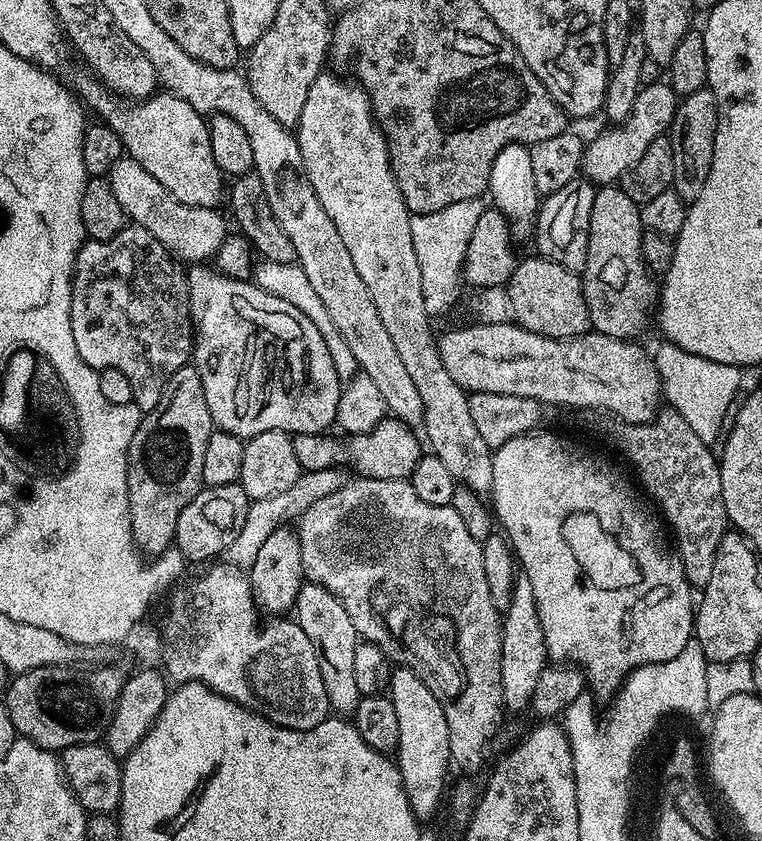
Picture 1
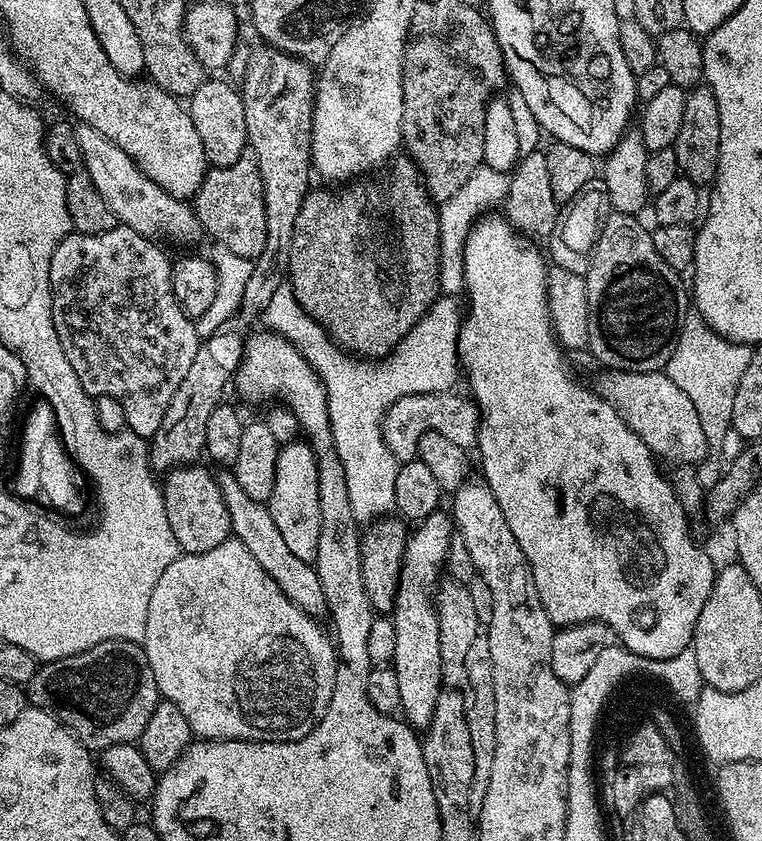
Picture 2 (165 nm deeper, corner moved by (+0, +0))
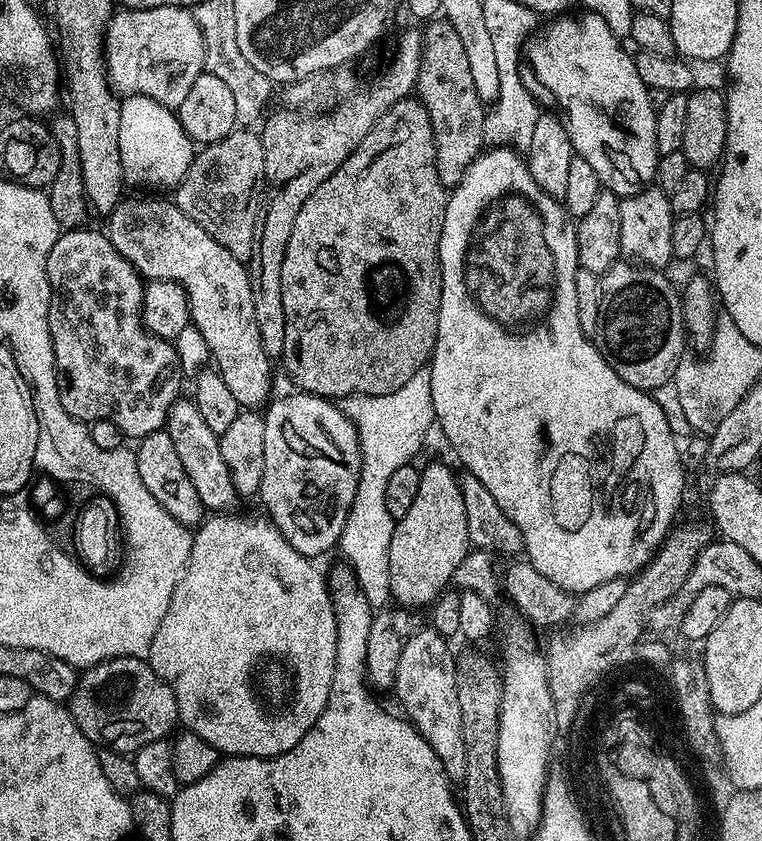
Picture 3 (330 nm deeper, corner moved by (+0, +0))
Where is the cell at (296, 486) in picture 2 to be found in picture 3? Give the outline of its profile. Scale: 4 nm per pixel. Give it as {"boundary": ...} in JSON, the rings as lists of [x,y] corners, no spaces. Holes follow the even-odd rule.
{"boundary":[[[297,391],[295,395],[273,399],[263,413],[266,422],[266,462],[262,462],[262,486],[258,500],[264,503],[263,511],[267,519],[272,521],[282,538],[298,550],[298,554],[317,558],[339,545],[350,506],[354,502],[354,490],[358,486],[360,443],[350,418],[346,418],[344,411],[331,399],[310,396],[302,391]]]}

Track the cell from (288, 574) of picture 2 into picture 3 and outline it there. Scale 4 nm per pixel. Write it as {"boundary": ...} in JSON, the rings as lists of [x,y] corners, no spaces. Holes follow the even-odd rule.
{"boundary":[[[176,399],[168,412],[166,431],[170,434],[170,442],[174,442],[174,450],[177,451],[198,498],[202,498],[205,510],[220,514],[225,510],[235,509],[232,507],[238,503],[238,497],[234,490],[234,481],[230,479],[230,470],[226,470],[226,462],[222,459],[220,437],[214,434],[214,430],[210,430],[210,426],[206,426],[202,414],[198,414],[195,399],[184,399]]]}

